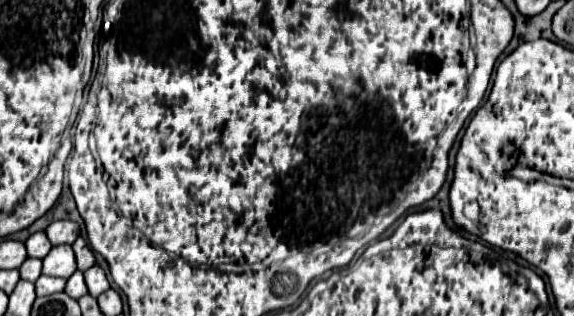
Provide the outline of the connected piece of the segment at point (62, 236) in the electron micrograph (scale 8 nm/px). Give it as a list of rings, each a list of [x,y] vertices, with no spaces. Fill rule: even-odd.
[[[63,219],[63,221],[53,221],[47,229],[45,229],[49,241],[53,245],[71,245],[77,237],[79,237],[79,225],[75,221],[69,221],[69,219]]]

